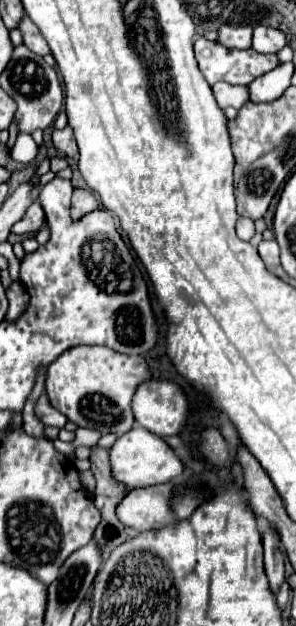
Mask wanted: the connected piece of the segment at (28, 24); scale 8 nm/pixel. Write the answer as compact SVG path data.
M27 16L21 20L21 28L19 30L23 34L23 40L25 40L27 48L31 48L31 52L35 52L39 56L47 56L49 54L49 46L45 42L45 38L41 36L39 28L35 28L35 24Z

